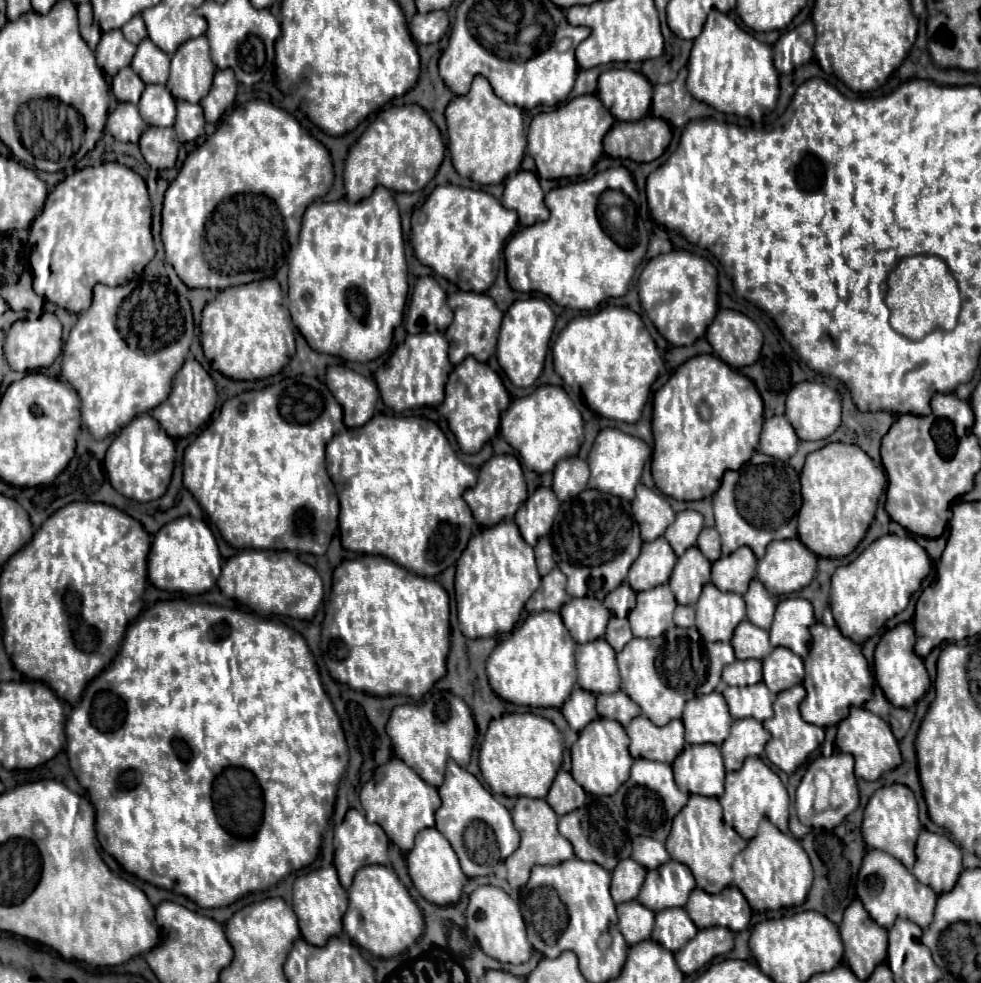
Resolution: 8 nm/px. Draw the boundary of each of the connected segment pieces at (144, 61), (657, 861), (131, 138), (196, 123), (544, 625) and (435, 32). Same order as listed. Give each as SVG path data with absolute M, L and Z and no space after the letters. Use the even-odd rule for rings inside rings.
M144 39L138 45L130 67L146 85L150 85L150 83L164 85L168 79L170 55L164 53L162 49L158 49L150 39Z
M634 837L632 859L636 863L642 863L642 867L646 867L648 871L652 871L654 867L660 867L662 863L666 863L670 859L670 855L668 855L664 843L650 839L650 837Z
M120 103L108 117L106 131L118 139L128 143L138 143L142 131L146 129L146 123L142 121L138 107L132 103Z
M186 101L176 103L174 131L176 131L180 143L188 143L188 141L194 141L196 137L200 137L204 133L204 123L206 121L204 121L200 105L186 103Z
M532 613L518 629L496 645L486 661L486 675L494 693L514 705L562 707L576 683L576 643L570 639L560 613Z
M430 11L426 15L416 15L410 23L410 33L416 43L438 43L446 33L450 21L446 11Z

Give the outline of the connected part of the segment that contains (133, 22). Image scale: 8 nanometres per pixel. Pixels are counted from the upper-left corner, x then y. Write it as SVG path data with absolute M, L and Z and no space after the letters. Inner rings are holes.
M140 15L132 17L132 19L122 27L122 33L124 33L124 37L126 37L130 43L138 45L138 43L146 37L146 27L144 27L142 17L140 17Z

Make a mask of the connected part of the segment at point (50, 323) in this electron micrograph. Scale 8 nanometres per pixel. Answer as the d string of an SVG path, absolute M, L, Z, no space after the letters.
M42 313L38 319L18 319L6 333L4 357L14 371L34 371L50 367L62 349L62 323L54 313Z

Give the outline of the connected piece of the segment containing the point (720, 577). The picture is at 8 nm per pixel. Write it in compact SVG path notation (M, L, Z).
M740 547L734 555L720 557L712 563L712 583L720 591L730 591L744 595L746 587L754 579L756 573L756 557L750 547Z

